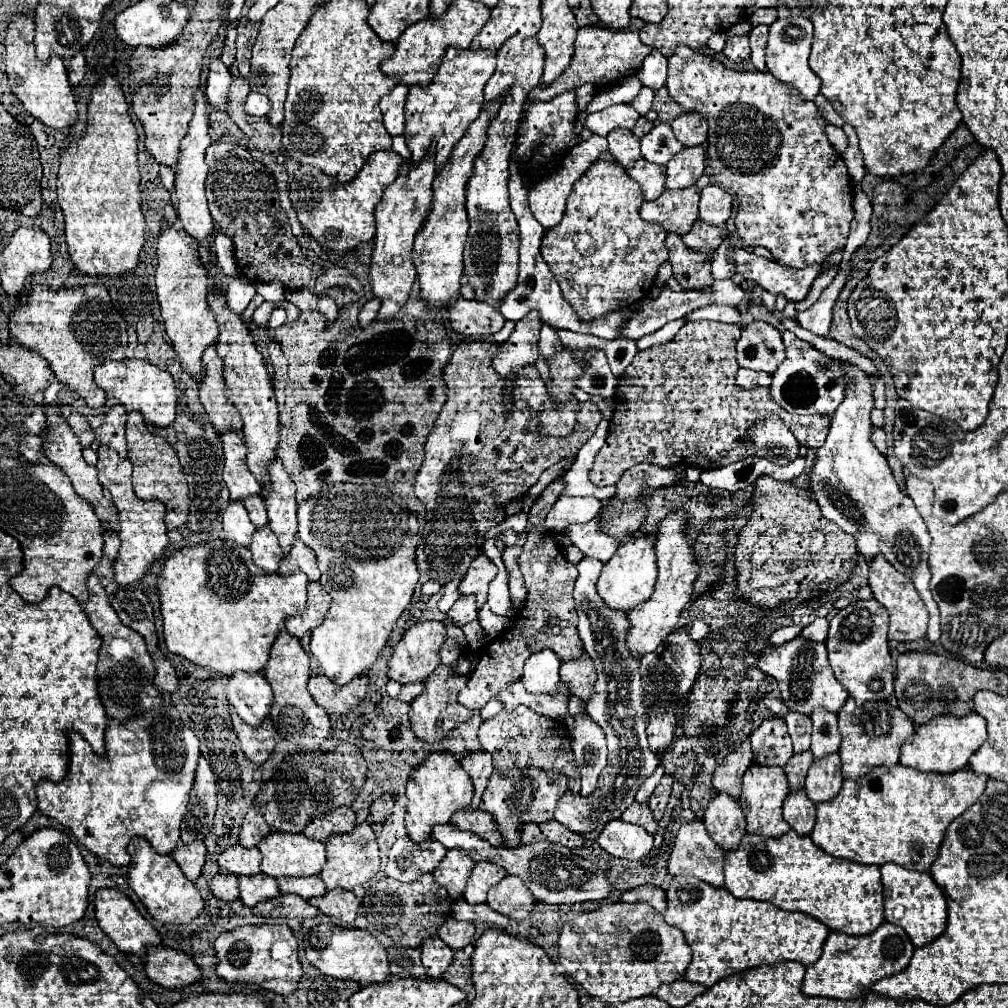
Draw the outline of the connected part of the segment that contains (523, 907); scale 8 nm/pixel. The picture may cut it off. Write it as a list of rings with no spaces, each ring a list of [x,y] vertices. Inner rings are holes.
[[[506,875],[498,885],[490,889],[486,903],[492,905],[494,911],[520,921],[532,913],[536,901],[520,877]]]

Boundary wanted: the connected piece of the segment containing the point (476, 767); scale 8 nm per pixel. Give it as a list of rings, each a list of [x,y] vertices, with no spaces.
[[[474,751],[474,753],[464,755],[460,765],[472,777],[472,783],[474,783],[474,799],[472,799],[470,807],[478,809],[478,803],[482,799],[482,793],[484,793],[484,789],[488,785],[492,769],[494,769],[492,767],[492,757],[486,751]]]

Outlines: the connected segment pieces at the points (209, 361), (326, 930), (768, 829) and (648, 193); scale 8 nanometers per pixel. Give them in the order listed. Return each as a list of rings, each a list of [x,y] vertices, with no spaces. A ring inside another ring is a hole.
[[[210,345],[204,355],[202,355],[202,369],[204,369],[204,375],[202,379],[198,381],[198,395],[200,395],[200,403],[204,405],[208,417],[210,417],[210,423],[216,427],[218,433],[224,433],[228,429],[236,429],[238,435],[242,435],[240,431],[240,413],[232,407],[232,403],[226,401],[226,395],[224,395],[224,379],[222,379],[222,359],[218,357],[216,353],[216,345]]]
[[[332,923],[316,925],[304,935],[304,951],[308,961],[324,975],[330,975],[336,979],[352,979],[362,987],[370,983],[380,983],[390,973],[386,949],[378,943],[376,937],[372,937],[364,929],[344,929]]]
[[[752,763],[748,771],[744,773],[742,793],[738,797],[742,811],[746,815],[746,823],[748,823],[746,831],[756,833],[756,835],[766,835],[766,837],[780,837],[788,833],[790,825],[782,817],[782,803],[788,797],[788,793],[790,793],[788,779],[782,767],[764,767],[764,765]]]
[[[638,159],[628,175],[642,187],[644,199],[652,201],[666,189],[666,167],[660,169],[656,163],[648,163],[646,159]]]

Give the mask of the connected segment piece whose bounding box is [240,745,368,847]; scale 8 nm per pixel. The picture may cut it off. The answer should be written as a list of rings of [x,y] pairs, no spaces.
[[[356,745],[334,749],[318,747],[316,751],[292,747],[284,749],[284,753],[288,757],[280,761],[274,775],[264,783],[244,817],[240,829],[240,843],[244,847],[256,847],[260,839],[272,831],[302,833],[310,819],[324,817],[336,807],[352,805],[366,781],[366,761]]]

